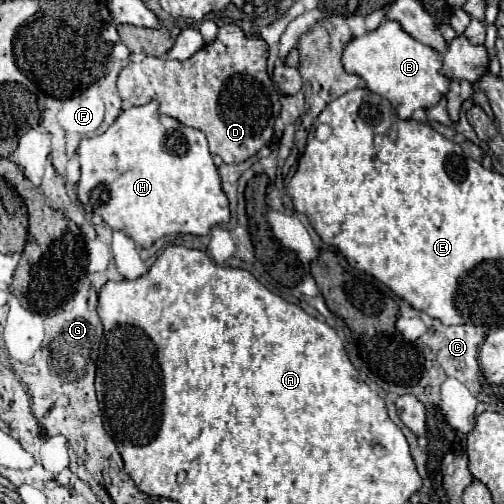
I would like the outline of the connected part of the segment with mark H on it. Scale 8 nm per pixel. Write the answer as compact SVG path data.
M156 101L122 111L106 133L92 139L82 139L78 159L82 171L76 187L80 203L84 207L92 205L92 211L102 217L104 223L112 229L124 231L144 249L152 247L154 241L166 235L208 235L214 225L230 221L228 199L222 191L218 169L208 151L204 133L160 113L160 105Z

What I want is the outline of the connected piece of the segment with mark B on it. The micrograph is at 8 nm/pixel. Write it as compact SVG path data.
M384 21L376 31L354 37L344 49L342 63L348 73L360 75L372 93L386 97L400 119L410 119L416 109L434 107L450 89L450 79L440 75L442 55L412 39L396 21Z

